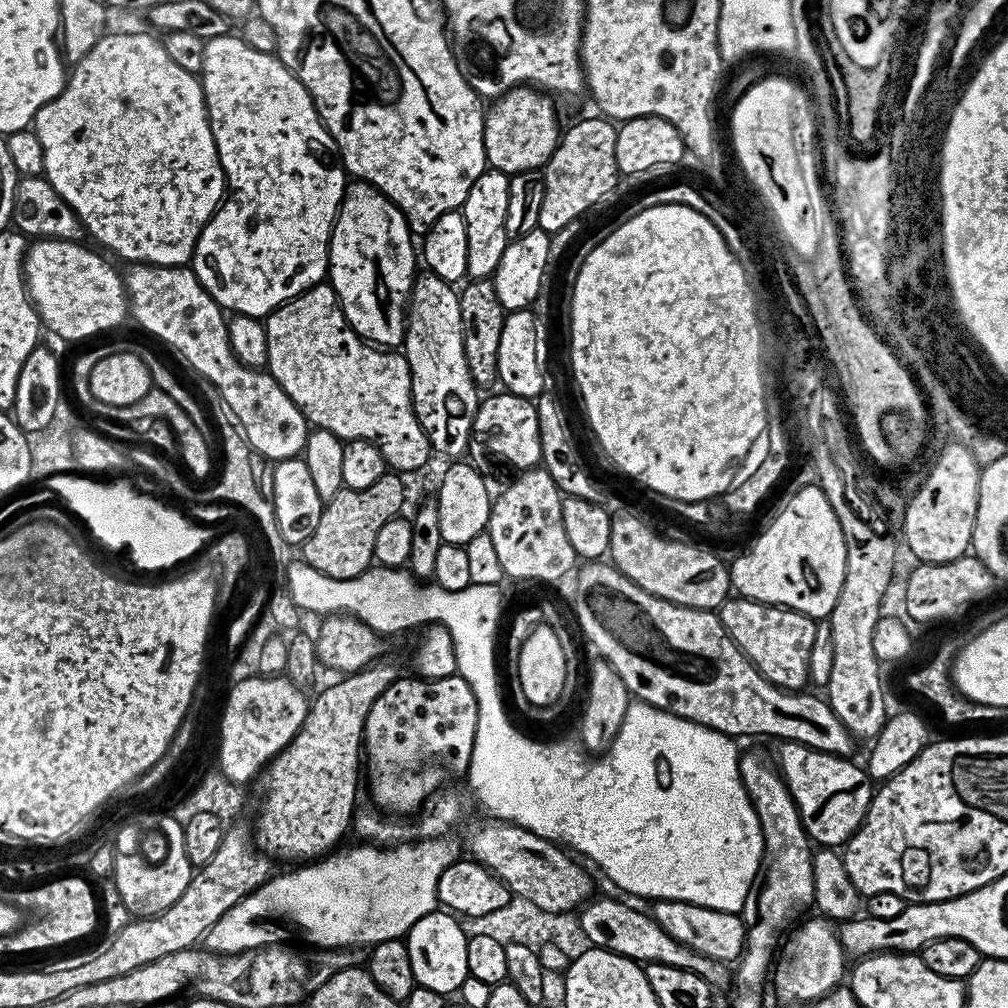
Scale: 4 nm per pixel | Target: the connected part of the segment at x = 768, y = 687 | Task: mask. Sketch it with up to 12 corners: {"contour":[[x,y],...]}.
{"contour":[[664,600],[638,614],[700,650],[700,686],[620,650],[646,703],[703,728],[851,757],[823,695],[777,688],[715,611]]}

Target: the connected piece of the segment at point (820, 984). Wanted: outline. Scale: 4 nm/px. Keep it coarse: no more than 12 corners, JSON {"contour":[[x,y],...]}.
{"contour":[[823,917],[797,927],[773,969],[784,1004],[809,1004],[843,981],[846,953]]}

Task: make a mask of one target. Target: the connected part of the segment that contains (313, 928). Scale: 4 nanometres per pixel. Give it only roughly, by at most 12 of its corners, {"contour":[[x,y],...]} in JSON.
{"contour":[[448,838],[360,846],[273,875],[207,951],[293,920],[318,948],[401,939],[437,911]]}

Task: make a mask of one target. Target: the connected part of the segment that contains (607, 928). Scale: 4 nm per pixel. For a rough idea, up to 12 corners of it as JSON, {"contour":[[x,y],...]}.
{"contour":[[623,899],[579,909],[593,948],[645,965],[678,966],[713,986],[723,963],[670,938]]}

